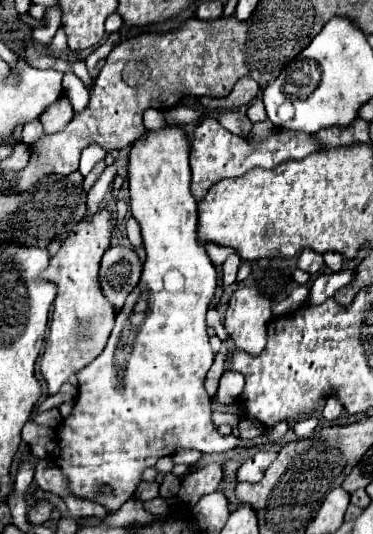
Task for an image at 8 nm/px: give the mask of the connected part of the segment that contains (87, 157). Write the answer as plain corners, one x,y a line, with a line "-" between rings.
96,144
88,146
88,148
82,152
82,158
80,158
80,172
82,172
82,174
88,174
88,172
94,168
94,164
100,162
100,160
104,160
108,154
111,154
111,156
116,159
119,155
119,150
106,151
102,146
96,146

